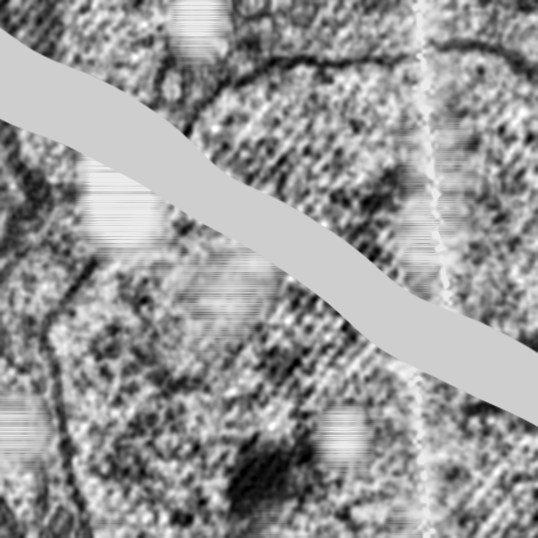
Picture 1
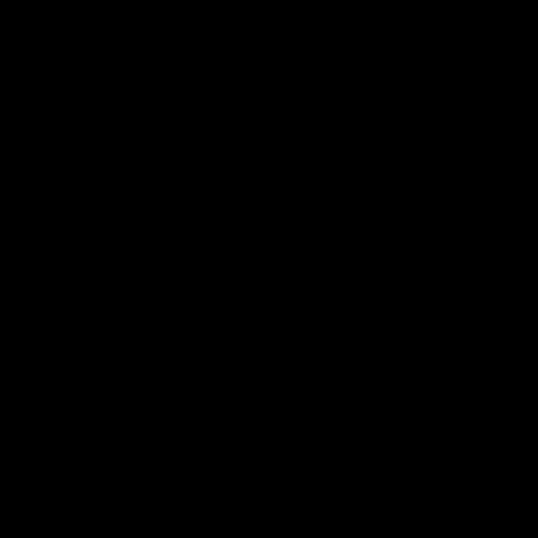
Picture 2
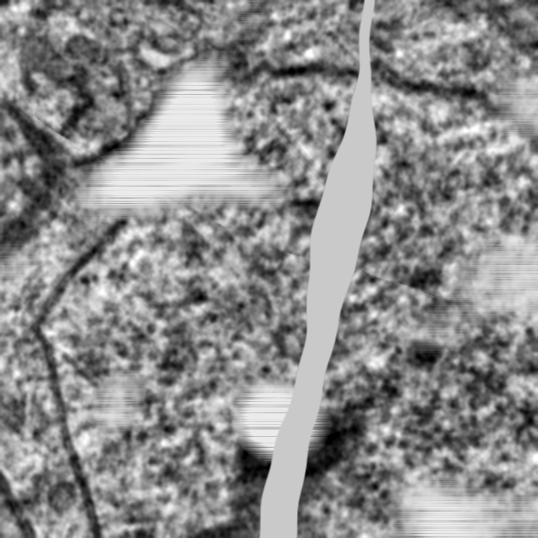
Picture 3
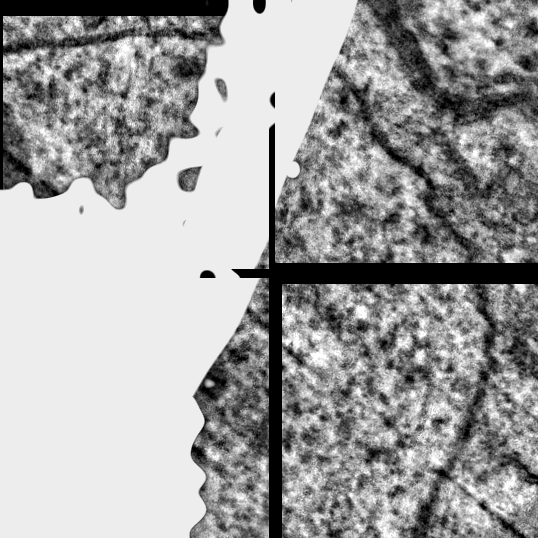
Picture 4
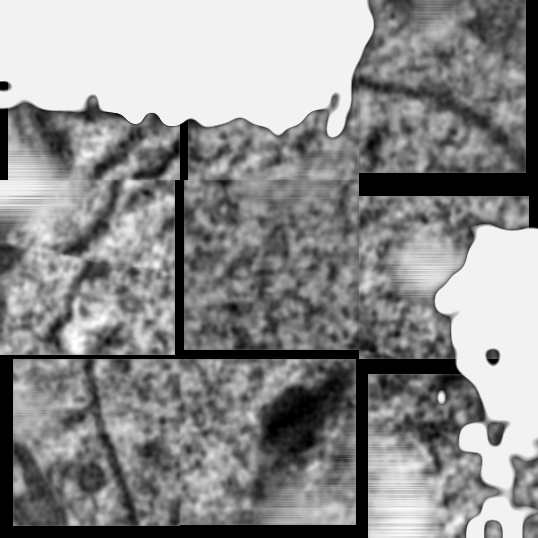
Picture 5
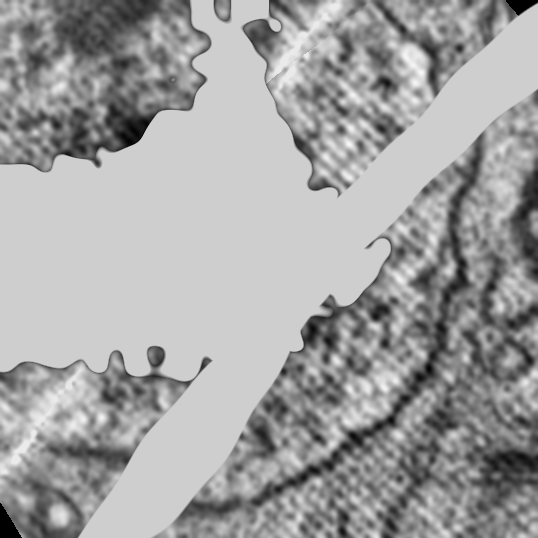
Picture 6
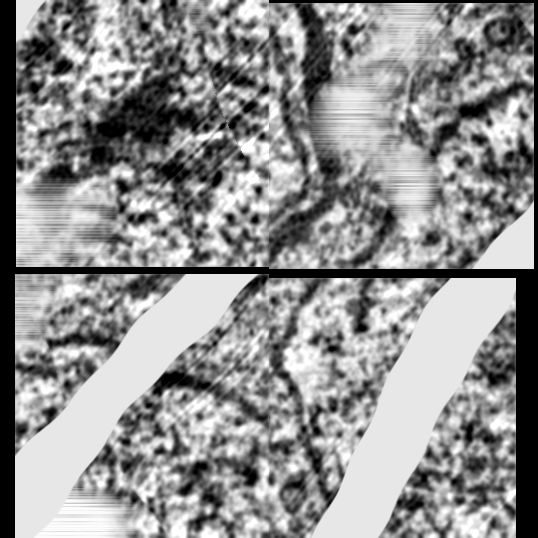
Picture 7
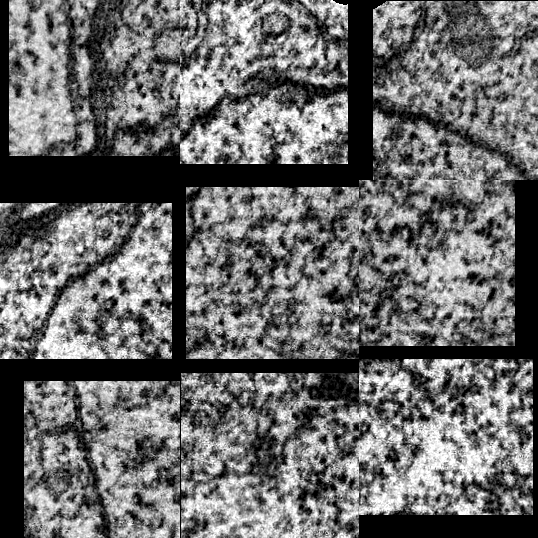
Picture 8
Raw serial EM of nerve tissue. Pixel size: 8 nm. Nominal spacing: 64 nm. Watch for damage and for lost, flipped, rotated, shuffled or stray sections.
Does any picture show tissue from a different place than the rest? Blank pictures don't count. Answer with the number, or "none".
none

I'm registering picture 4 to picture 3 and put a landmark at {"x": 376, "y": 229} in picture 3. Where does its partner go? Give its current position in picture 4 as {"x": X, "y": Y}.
{"x": 321, "y": 406}

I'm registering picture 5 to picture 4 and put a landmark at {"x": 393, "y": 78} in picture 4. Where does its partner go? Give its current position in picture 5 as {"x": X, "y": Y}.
{"x": 35, "y": 224}

